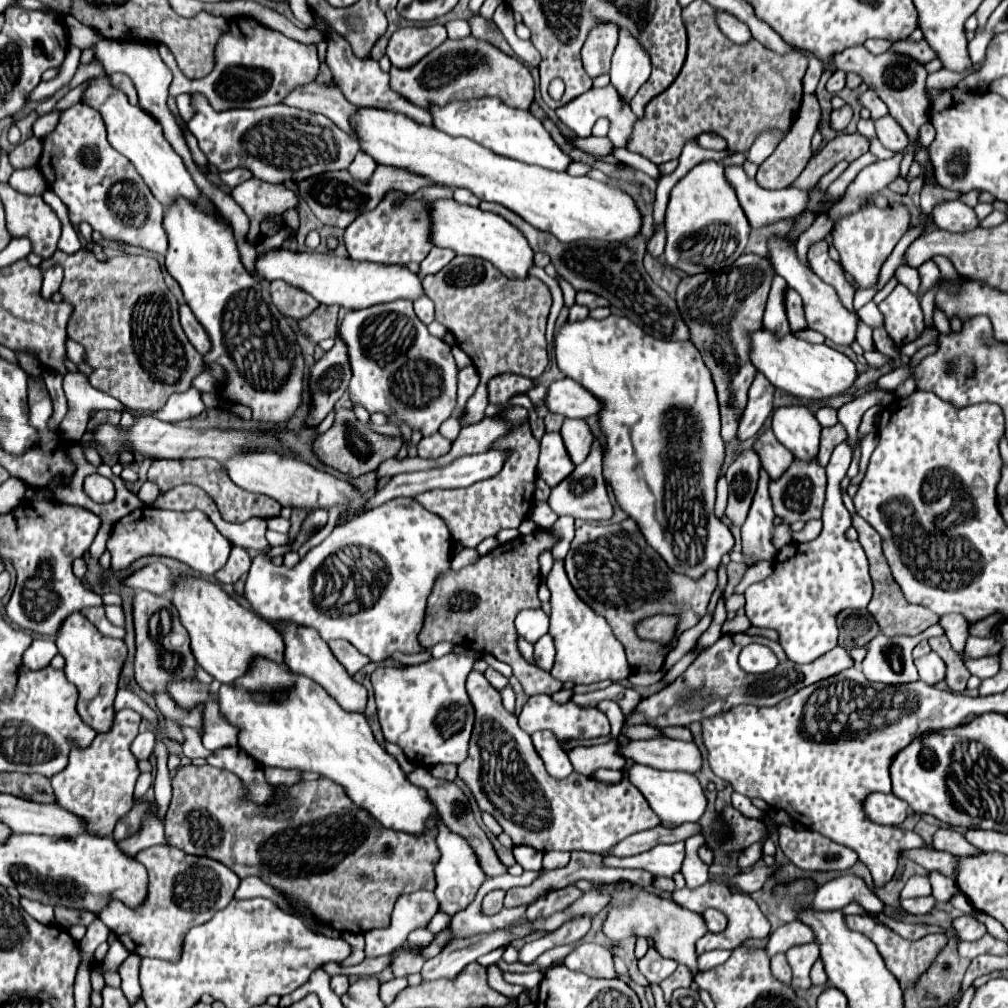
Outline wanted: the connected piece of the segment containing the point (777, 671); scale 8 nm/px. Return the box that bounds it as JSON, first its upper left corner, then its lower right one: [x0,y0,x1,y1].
[623,633,851,727]

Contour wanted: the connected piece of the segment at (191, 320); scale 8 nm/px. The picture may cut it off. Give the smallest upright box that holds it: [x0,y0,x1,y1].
[179,305,211,355]

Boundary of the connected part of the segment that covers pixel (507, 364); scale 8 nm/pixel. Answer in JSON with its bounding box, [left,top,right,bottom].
[423,257,553,425]

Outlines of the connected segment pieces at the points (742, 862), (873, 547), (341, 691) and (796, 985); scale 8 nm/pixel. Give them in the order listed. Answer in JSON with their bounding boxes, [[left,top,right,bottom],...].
[[737,843,761,869],[852,515,939,635],[277,625,367,713],[785,943,819,989]]

